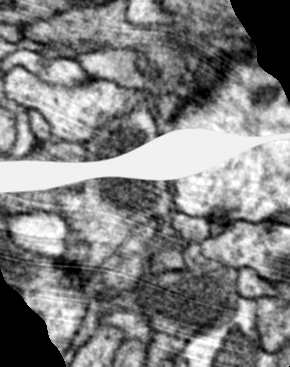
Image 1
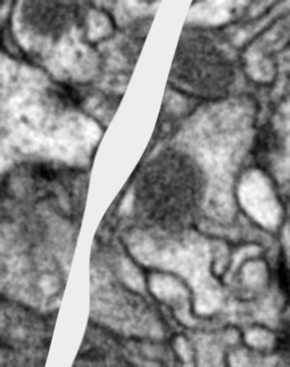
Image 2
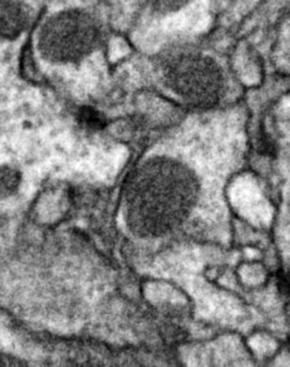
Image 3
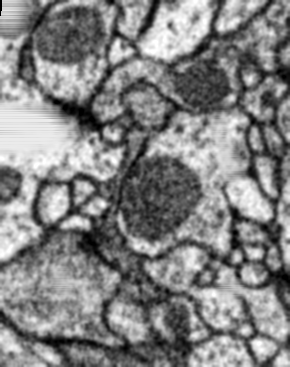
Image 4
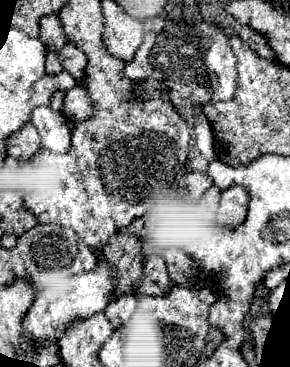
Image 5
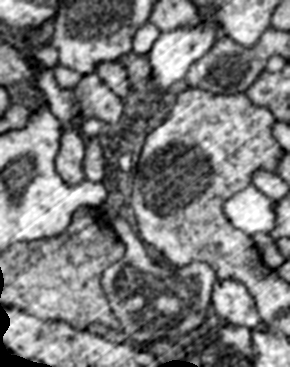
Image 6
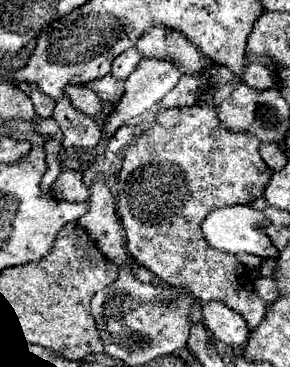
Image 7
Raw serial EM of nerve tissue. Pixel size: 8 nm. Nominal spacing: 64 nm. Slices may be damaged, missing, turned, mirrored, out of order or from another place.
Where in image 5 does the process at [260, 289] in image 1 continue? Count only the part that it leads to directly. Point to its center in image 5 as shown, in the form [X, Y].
[119, 309]

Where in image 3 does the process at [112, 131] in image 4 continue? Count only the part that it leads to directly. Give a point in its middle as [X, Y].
[120, 130]

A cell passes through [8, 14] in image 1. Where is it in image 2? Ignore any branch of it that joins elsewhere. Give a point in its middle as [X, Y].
[152, 351]

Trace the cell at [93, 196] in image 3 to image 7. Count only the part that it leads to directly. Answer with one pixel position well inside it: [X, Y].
[70, 187]

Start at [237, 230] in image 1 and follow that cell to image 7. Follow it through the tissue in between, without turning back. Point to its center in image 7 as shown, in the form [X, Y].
[217, 7]

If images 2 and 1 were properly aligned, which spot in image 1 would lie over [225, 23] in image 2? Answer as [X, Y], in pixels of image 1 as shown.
[185, 348]

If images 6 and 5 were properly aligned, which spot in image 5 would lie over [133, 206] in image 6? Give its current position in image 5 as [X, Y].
[186, 153]

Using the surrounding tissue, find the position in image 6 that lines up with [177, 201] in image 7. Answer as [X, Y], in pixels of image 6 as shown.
[197, 183]

